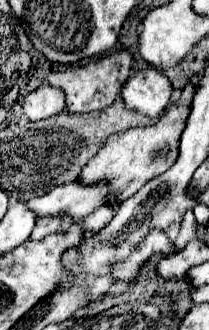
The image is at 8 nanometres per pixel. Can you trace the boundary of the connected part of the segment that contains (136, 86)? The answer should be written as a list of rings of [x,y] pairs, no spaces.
[[[146,68],[124,84],[120,96],[128,108],[156,118],[170,104],[172,92],[172,84],[164,74],[156,68]]]

